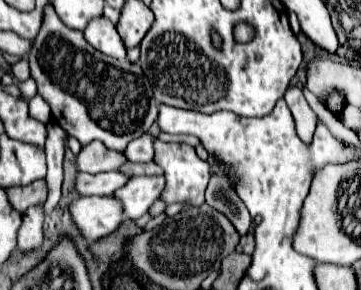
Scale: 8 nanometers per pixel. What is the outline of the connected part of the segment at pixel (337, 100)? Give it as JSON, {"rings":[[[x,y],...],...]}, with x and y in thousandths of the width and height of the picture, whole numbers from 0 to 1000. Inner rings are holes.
{"rings":[[[914,321],[898,348],[892,348],[925,397],[942,397],[942,383],[953,376],[953,341],[942,321]]]}

